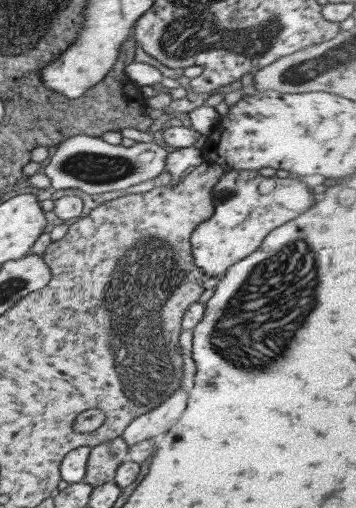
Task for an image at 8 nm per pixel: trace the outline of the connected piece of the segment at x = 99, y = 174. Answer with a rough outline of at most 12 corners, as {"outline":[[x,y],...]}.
{"outline":[[74,135],[43,170],[55,190],[117,192],[165,172],[169,152]]}

